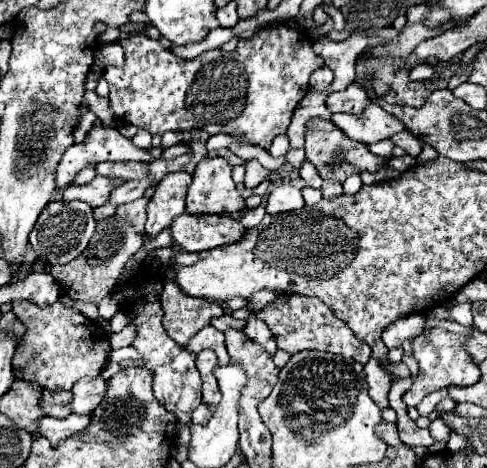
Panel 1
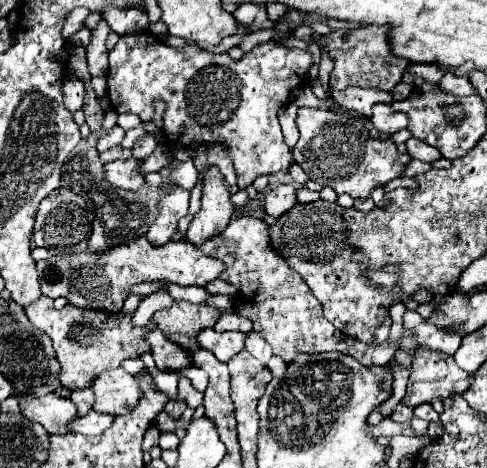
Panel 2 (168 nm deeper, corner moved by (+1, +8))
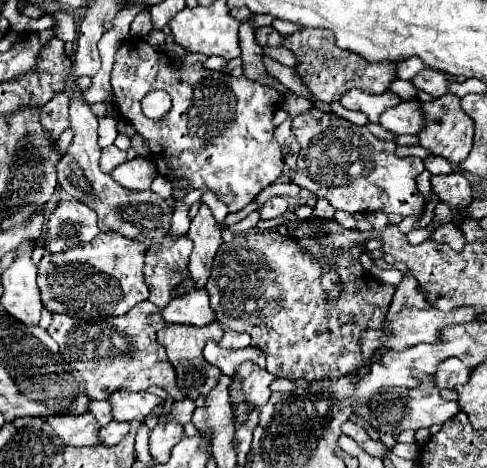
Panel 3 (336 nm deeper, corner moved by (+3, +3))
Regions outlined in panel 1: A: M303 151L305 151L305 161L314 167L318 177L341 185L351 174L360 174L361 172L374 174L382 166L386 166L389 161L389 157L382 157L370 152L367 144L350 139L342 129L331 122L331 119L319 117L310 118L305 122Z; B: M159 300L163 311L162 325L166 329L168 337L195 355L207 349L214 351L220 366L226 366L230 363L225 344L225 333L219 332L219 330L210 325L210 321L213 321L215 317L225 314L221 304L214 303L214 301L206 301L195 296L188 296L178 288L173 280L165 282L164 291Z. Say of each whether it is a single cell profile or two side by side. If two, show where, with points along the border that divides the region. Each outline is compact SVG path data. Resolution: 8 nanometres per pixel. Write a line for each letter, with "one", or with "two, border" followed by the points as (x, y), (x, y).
A: one
B: two, border (209, 325), (202, 327), (189, 340), (186, 346)

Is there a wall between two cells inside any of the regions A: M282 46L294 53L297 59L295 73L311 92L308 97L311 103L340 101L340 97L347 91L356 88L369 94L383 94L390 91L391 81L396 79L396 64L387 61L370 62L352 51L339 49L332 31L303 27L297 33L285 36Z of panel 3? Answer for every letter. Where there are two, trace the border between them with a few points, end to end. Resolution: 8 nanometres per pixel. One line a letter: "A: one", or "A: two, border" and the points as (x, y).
A: one

